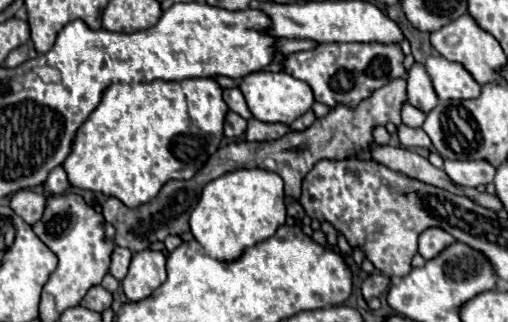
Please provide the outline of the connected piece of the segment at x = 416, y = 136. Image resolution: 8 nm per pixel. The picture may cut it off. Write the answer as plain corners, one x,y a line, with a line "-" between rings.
400,123
398,137
400,137
400,143
404,147
428,147
432,151
432,141
428,139
428,135
422,129
414,129
414,127

